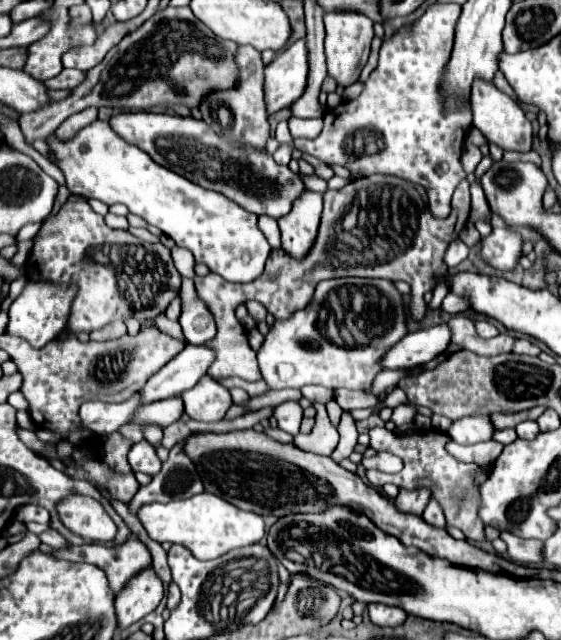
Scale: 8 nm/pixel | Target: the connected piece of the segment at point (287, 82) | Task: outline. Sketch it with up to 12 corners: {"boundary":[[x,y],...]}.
{"boundary":[[305,42],[265,66],[267,114],[289,108],[307,84]]}

